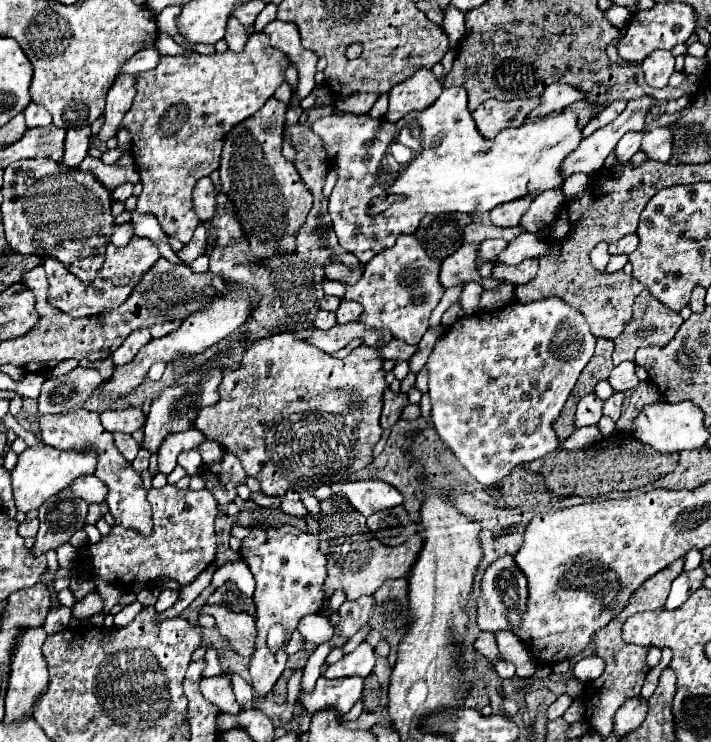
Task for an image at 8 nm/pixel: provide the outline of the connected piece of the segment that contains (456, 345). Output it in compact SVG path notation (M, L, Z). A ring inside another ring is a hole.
M556 297L542 299L542 301L532 301L532 303L508 303L502 309L496 309L496 311L476 311L472 315L464 315L462 319L458 319L452 325L452 329L442 339L438 339L434 351L432 351L432 355L428 359L428 395L432 399L432 415L430 415L430 419L432 419L432 425L434 425L436 433L452 449L456 459L482 485L492 485L492 483L504 479L516 465L530 463L534 459L540 459L540 457L552 453L558 447L558 437L556 437L556 431L554 431L554 423L556 423L568 395L572 393L582 367L594 355L594 345L596 345L596 339L590 333L590 327L586 325L584 317L580 317L580 313L576 309L568 307L564 301L560 301Z

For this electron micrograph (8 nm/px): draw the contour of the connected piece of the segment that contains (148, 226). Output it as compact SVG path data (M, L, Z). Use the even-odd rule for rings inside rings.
M136 209L132 211L132 225L134 225L134 233L138 237L148 237L160 251L162 257L168 259L168 237L162 233L158 221L154 215L148 213L138 213Z

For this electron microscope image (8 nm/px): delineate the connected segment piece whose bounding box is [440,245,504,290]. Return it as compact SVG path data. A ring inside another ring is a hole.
M463 245L456 253L452 253L448 259L442 261L440 269L440 281L444 287L452 287L466 281L476 281L483 285L486 290L495 289L504 281L490 278L483 278L476 269L476 246Z

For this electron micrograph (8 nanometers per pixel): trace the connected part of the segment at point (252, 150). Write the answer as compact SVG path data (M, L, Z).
M270 97L252 117L234 125L224 137L220 159L222 193L234 205L236 219L250 241L254 257L268 261L274 255L296 251L296 233L312 207L312 193L306 189L296 167L282 157L282 129L286 105Z

